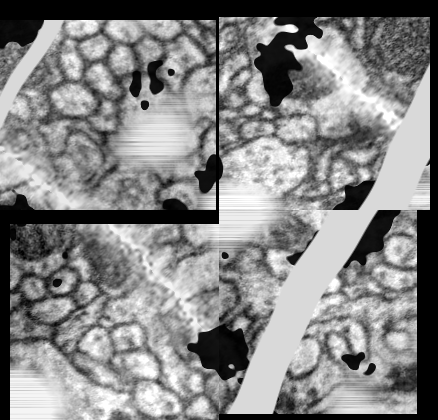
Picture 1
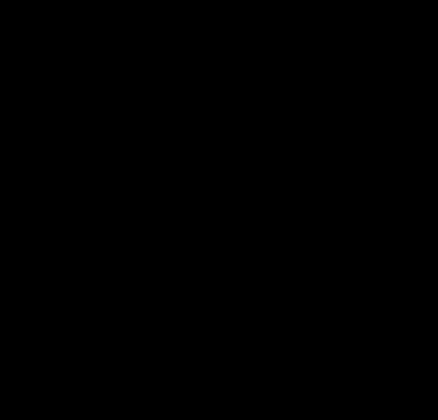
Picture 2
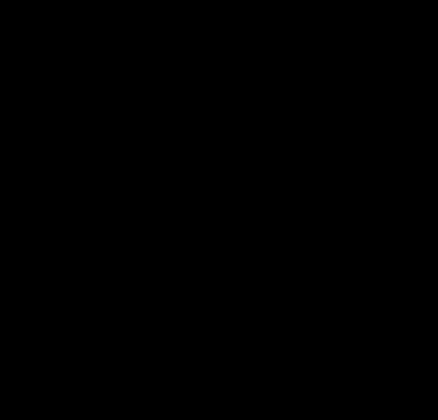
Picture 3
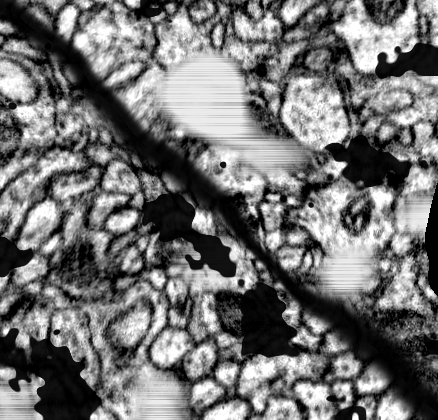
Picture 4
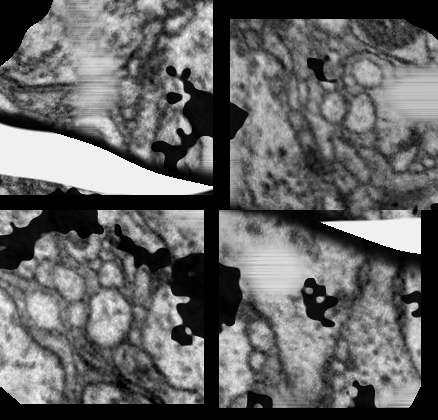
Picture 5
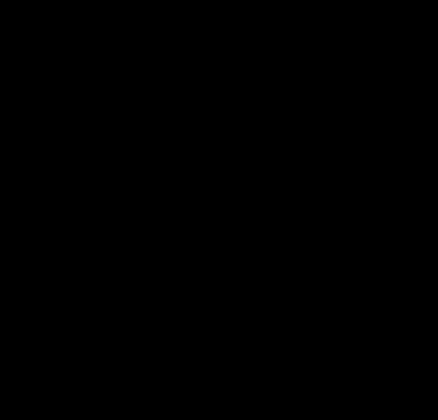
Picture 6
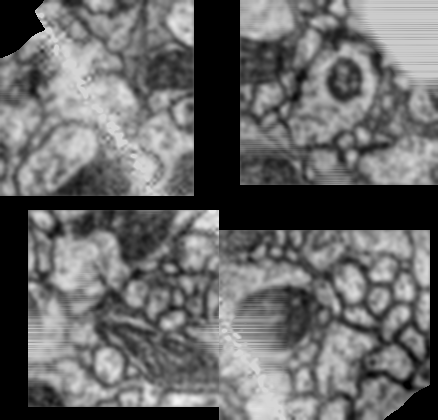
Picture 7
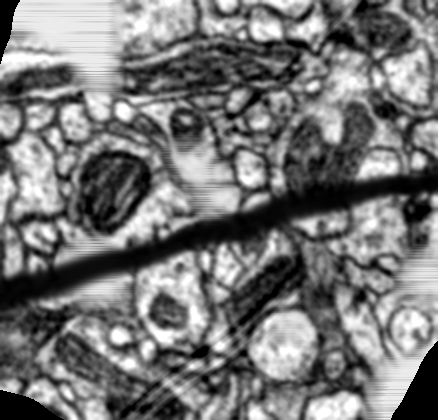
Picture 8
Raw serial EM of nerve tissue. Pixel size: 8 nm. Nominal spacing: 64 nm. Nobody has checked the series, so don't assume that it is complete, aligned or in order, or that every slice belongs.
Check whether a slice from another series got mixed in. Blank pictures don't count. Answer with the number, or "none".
5

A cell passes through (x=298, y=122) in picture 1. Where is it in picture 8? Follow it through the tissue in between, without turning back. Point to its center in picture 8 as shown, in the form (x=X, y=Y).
(x=219, y=339)

